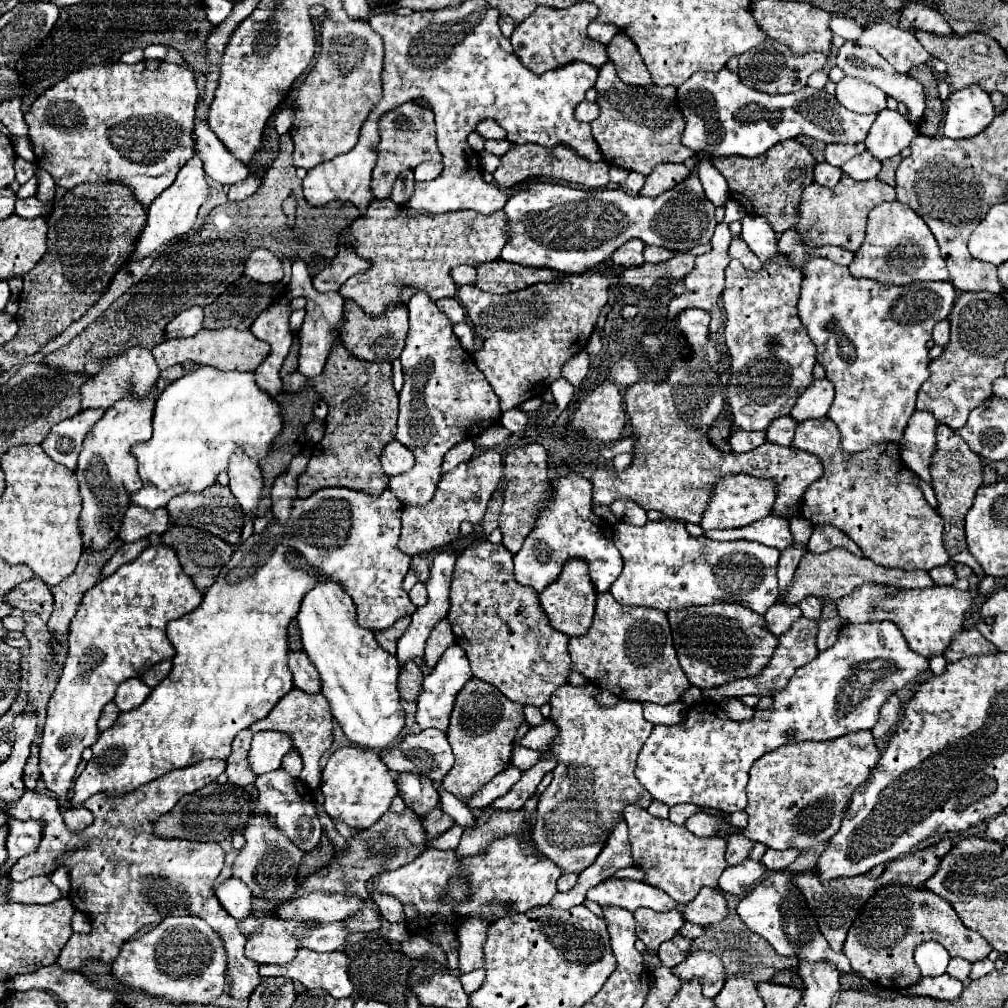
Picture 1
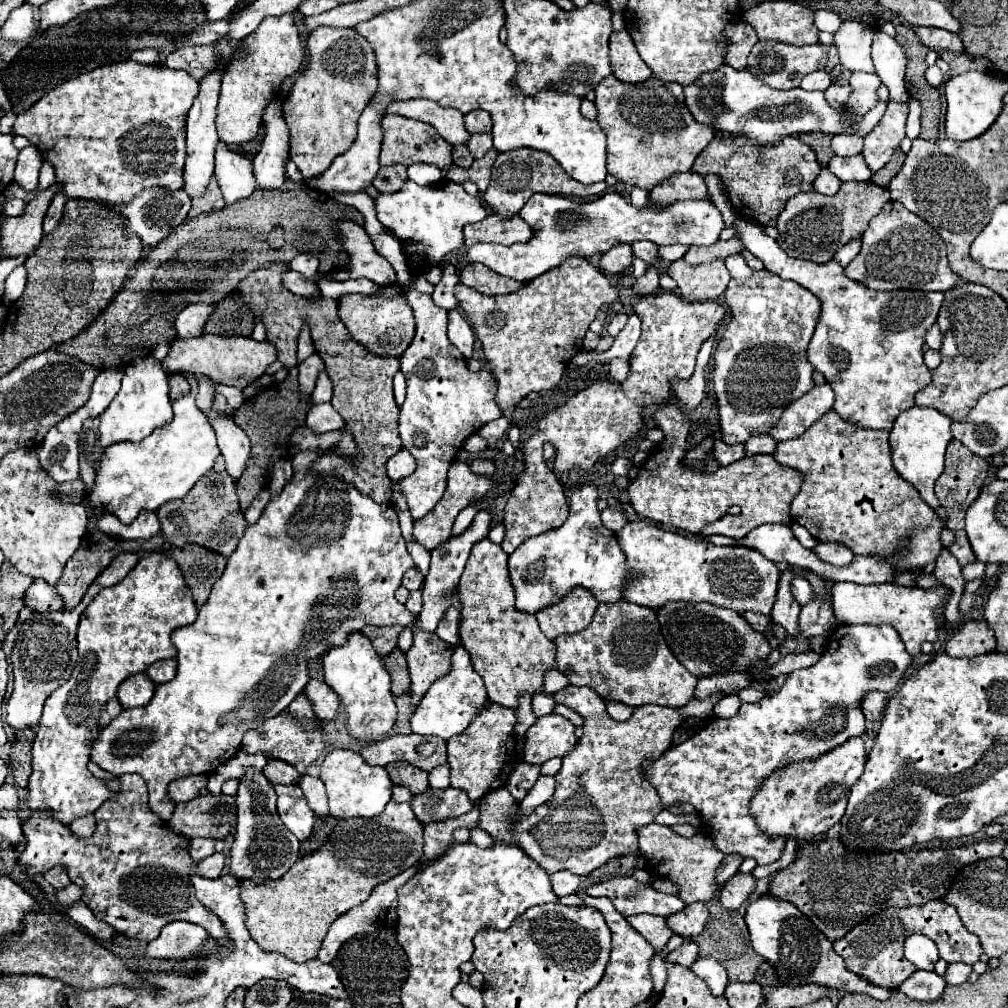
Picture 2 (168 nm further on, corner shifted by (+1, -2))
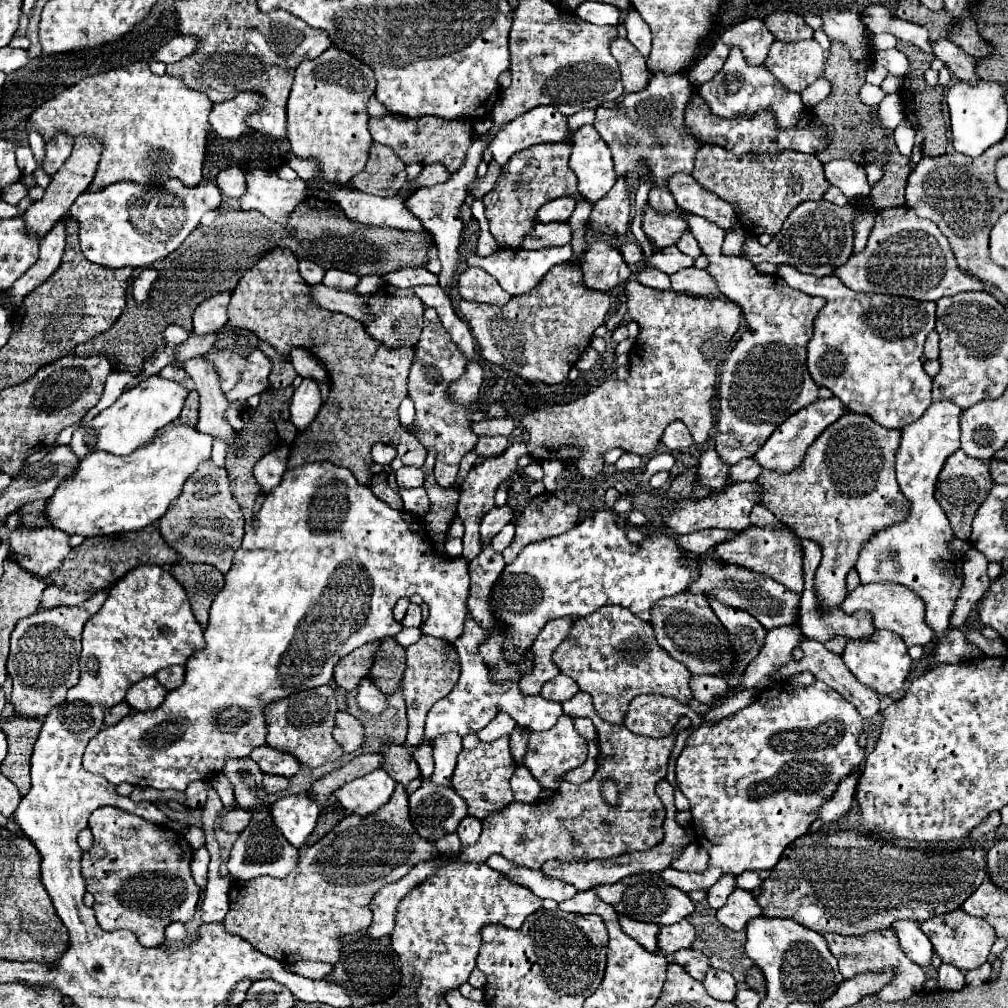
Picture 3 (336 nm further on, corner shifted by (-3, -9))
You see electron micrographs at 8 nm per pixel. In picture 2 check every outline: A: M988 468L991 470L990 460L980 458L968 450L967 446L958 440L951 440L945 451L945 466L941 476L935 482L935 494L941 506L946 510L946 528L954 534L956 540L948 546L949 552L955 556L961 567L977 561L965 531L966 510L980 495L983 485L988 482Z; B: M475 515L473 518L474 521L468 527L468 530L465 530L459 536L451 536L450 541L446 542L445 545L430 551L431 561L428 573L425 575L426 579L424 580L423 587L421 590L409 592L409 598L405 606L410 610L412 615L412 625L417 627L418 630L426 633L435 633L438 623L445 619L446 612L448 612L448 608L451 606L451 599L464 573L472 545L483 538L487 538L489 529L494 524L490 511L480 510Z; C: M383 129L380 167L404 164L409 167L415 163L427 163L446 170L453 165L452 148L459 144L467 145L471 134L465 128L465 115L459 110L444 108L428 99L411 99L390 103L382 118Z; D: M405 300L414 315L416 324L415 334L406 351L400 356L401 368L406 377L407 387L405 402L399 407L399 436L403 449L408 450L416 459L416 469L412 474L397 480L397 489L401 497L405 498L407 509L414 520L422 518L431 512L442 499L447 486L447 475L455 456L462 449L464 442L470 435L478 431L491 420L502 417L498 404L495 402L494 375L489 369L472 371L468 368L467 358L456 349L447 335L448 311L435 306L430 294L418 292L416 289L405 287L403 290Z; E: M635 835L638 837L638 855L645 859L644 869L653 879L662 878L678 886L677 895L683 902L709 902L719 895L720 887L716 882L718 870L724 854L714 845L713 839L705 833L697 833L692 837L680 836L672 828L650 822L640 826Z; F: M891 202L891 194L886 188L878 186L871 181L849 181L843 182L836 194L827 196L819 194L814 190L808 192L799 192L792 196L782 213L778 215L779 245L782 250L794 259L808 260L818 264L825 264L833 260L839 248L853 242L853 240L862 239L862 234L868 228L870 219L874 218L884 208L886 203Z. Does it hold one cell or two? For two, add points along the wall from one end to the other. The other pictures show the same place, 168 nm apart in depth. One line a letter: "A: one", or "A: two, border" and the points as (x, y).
A: one
B: two, border (421, 590), (421, 610), (414, 618)
C: two, border (387, 113), (399, 113), (429, 123), (452, 146)
D: one
E: one
F: one

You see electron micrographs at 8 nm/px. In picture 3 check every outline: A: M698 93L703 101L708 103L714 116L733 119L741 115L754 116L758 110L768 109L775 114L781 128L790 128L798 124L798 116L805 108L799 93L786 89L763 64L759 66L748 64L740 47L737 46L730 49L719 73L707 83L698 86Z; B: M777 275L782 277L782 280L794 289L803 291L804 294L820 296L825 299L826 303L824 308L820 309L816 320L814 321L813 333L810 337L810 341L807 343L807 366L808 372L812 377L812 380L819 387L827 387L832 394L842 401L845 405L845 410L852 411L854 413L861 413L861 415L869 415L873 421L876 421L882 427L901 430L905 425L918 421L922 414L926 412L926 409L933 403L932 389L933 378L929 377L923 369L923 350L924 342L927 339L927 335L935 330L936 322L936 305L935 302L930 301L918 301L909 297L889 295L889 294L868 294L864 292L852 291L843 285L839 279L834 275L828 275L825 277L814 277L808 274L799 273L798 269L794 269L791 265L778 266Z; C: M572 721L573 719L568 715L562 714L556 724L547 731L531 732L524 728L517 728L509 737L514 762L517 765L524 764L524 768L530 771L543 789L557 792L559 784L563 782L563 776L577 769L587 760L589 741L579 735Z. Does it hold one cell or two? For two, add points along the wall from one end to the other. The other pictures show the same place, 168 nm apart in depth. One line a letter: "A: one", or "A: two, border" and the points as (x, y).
A: one
B: one
C: two, border (530, 731), (523, 755), (523, 763)

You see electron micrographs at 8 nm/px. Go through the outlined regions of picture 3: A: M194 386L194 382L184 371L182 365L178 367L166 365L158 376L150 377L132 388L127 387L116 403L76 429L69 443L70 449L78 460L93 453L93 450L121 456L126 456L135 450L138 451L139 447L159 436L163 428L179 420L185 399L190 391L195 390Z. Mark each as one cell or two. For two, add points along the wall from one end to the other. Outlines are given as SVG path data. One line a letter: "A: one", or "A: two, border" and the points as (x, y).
A: two, border (158, 376), (175, 380), (189, 391)

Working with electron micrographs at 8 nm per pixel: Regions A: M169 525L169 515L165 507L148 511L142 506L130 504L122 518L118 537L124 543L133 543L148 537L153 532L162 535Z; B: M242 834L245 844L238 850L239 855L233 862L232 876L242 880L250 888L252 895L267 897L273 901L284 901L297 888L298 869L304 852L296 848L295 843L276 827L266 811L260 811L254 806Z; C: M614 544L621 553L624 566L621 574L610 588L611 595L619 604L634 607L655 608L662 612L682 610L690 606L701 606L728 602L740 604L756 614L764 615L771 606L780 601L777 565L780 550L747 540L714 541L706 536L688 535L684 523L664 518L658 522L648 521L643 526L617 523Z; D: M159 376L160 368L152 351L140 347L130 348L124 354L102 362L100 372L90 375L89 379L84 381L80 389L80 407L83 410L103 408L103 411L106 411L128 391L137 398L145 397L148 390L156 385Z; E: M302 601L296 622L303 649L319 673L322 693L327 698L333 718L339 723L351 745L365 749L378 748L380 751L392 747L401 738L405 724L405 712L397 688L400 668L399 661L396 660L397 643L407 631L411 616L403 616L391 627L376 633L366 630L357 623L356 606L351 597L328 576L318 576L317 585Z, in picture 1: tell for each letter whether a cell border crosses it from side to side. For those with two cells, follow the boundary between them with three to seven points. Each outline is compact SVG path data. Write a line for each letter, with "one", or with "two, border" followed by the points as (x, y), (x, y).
A: one
B: one
C: one
D: one
E: two, border (374, 633), (376, 641), (387, 652), (395, 655)

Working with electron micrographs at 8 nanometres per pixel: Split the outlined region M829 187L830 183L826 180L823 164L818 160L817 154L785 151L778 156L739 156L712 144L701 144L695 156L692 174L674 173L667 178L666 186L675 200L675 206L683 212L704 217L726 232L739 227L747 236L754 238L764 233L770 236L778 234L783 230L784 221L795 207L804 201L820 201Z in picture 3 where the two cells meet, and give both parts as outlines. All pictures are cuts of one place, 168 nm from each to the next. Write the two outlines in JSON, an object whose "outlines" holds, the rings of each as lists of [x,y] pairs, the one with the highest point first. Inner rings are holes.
{"outlines":[[[[701,144],[700,149],[697,150],[692,177],[707,192],[714,193],[723,201],[727,201],[736,211],[737,227],[747,236],[754,238],[764,233],[770,236],[778,234],[783,230],[784,221],[795,207],[804,201],[820,201],[823,199],[824,192],[830,187],[824,174],[823,164],[818,160],[817,154],[785,151],[778,156],[754,156],[754,154],[739,156],[728,149],[712,144]]],[[[674,173],[667,178],[669,192],[675,200],[675,206],[690,214],[704,217],[726,230],[736,229],[737,215],[734,208],[714,193],[707,192],[692,174]]]]}

